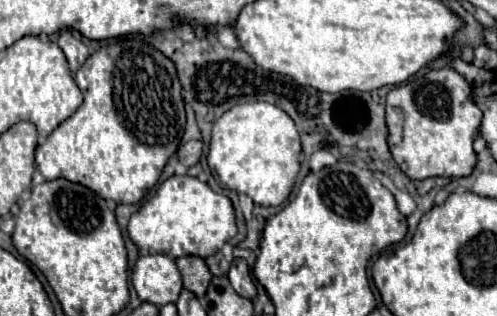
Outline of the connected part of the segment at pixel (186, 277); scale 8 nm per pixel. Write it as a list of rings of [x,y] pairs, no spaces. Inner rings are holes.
[[[182,256],[182,258],[176,258],[176,264],[178,264],[178,270],[182,274],[184,288],[194,292],[198,298],[202,298],[208,284],[210,284],[210,280],[212,280],[212,272],[206,268],[204,258],[200,258],[200,256]]]

